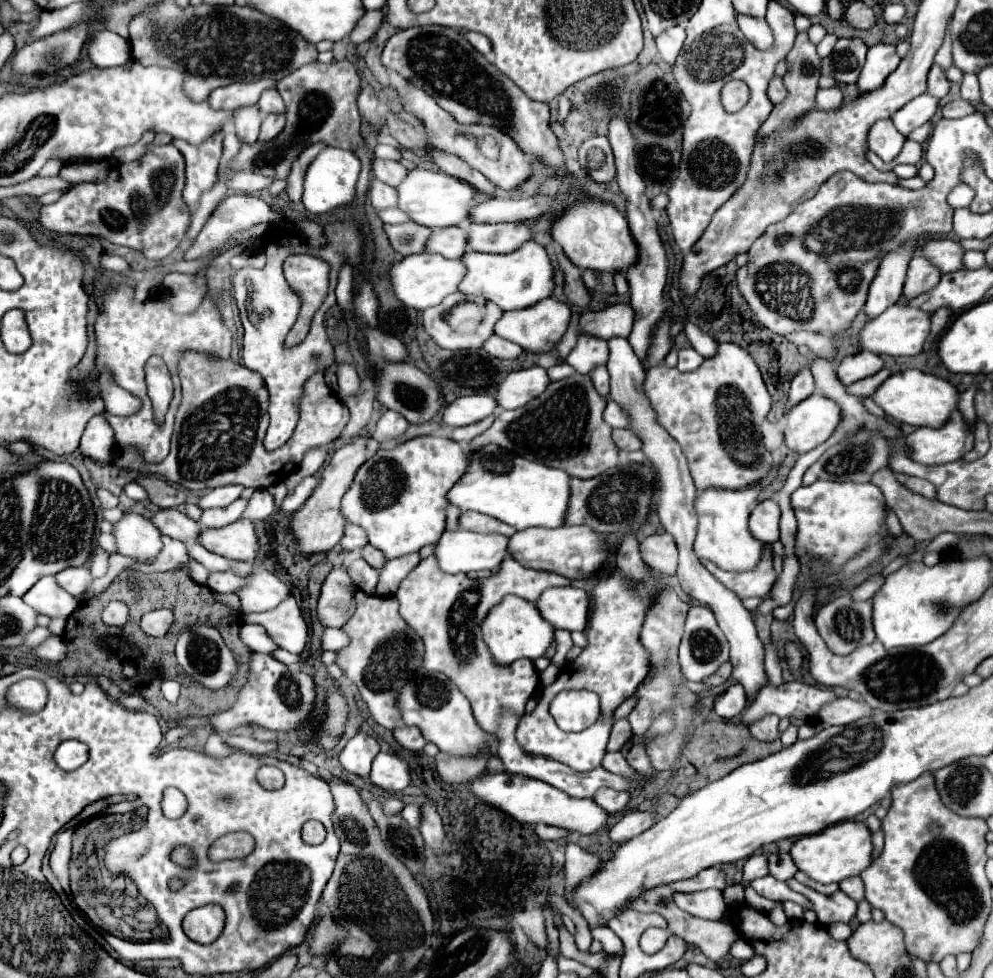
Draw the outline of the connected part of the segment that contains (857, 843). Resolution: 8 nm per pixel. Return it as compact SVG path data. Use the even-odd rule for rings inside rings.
M838 822L838 826L830 826L830 830L822 830L822 834L798 838L790 850L794 864L808 874L812 880L830 884L842 882L844 878L860 876L872 864L872 832L864 822Z

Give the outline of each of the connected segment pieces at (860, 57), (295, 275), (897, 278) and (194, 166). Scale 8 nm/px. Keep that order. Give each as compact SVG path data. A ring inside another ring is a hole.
M840 38L834 46L834 52L824 58L822 74L832 74L836 82L856 84L864 66L868 46L860 38Z
M298 254L288 256L284 262L284 276L290 287L300 296L301 310L294 328L288 332L284 346L296 346L300 344L310 326L312 314L322 304L322 298L326 298L328 290L328 266L326 262L320 262L320 258Z
M904 246L902 250L896 250L894 254L888 254L886 258L882 258L878 274L870 284L868 302L864 306L864 312L868 318L876 318L888 306L896 304L902 298L902 286L904 286L908 262L912 260L912 256L914 256L914 246Z
M214 134L214 138L210 138L210 142L202 142L202 146L172 142L186 158L184 202L190 210L196 210L200 196L216 184L216 168L222 156L222 136L224 134Z

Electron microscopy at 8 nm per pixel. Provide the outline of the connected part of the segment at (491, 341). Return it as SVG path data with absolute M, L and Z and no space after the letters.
M492 334L492 336L484 342L482 348L484 348L488 354L498 356L498 358L518 358L518 356L524 352L518 344L514 344L514 342L510 342L510 340L504 340L504 338L496 336L496 334Z

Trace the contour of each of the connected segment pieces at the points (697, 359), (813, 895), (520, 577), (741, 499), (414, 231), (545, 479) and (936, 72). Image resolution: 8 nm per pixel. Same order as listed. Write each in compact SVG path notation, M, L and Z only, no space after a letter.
M686 348L686 350L680 350L680 358L678 358L678 370L680 372L692 372L696 370L700 364L704 362L704 358L694 350L694 348Z
M792 880L788 886L790 886L792 890L796 890L796 892L800 892L800 894L804 894L804 896L812 902L812 910L814 910L816 914L820 914L820 922L822 922L822 924L850 922L852 916L856 914L858 904L856 904L850 896L842 894L842 890L826 896L826 894L820 894L820 892L812 890L812 888L796 882L796 880Z
M428 556L410 572L410 576L406 576L406 580L402 580L402 584L396 592L396 598L400 602L400 616L406 620L406 624L416 634L420 634L420 638L424 642L424 658L422 658L424 668L446 674L460 688L460 692L470 700L478 726L484 732L498 738L497 756L506 772L524 774L524 776L542 780L542 782L566 792L572 798L594 798L594 794L600 788L614 788L614 790L630 792L630 794L642 792L644 786L648 786L658 774L646 754L646 742L654 736L668 734L676 728L672 712L662 712L658 718L654 718L654 722L650 724L650 728L644 736L638 736L638 738L632 736L622 748L622 754L626 756L628 764L634 768L634 772L638 772L644 778L640 784L634 784L628 778L612 774L604 768L594 768L590 772L576 772L562 762L548 760L542 756L530 756L530 754L522 752L522 748L516 742L516 726L518 726L522 714L525 713L528 698L538 688L538 670L532 660L518 660L518 662L514 662L514 666L494 666L490 662L490 654L482 642L480 622L488 614L490 606L496 606L502 600L502 596L506 596L506 594L514 594L528 602L534 602L546 588L568 586L568 584L570 584L570 580L560 574L524 568L514 558L506 558L492 576L474 580L474 578L468 578L466 574L442 572L436 564L436 558Z
M710 486L696 496L694 510L698 516L698 534L694 540L694 552L698 558L710 560L722 570L738 570L738 572L748 570L758 562L762 542L752 538L748 530L748 516L762 490L764 490L762 486L746 490L724 490Z
M416 222L384 224L384 232L392 248L402 256L408 256L412 252L424 252L424 244L430 236L430 230L424 226L418 226Z
M492 446L492 452L476 452L468 456L468 468L464 476L454 484L454 488L446 494L448 502L464 510L476 510L482 514L490 514L516 530L524 530L530 526L542 528L558 528L564 524L566 506L568 506L568 488L570 476L564 470L548 468L544 464L526 460L506 448Z
M934 64L928 74L928 90L926 92L936 98L944 98L950 92L950 80L946 78L944 70L938 64Z

